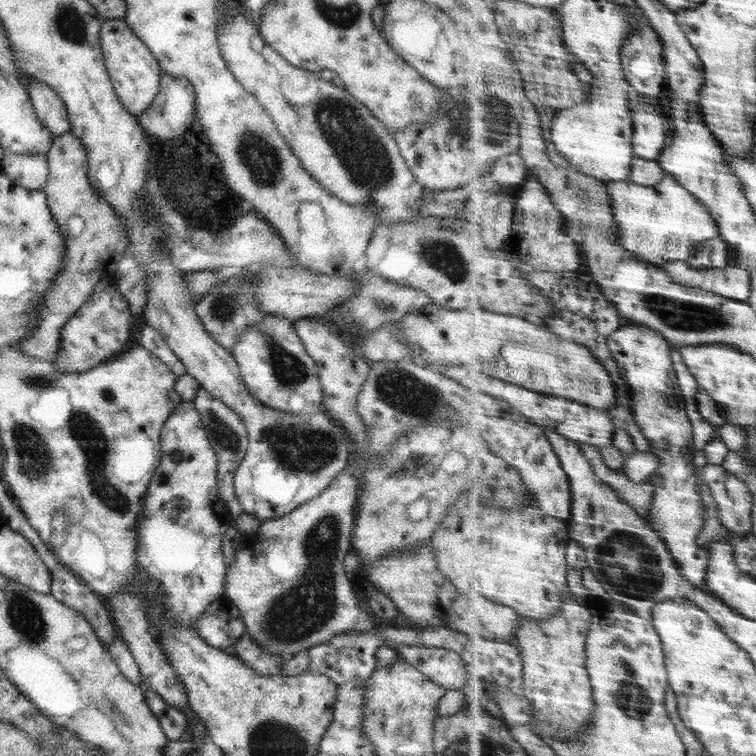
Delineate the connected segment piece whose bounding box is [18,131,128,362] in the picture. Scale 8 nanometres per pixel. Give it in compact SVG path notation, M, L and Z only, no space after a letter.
M68 131L56 135L48 157L48 180L43 188L46 200L56 224L64 233L66 254L62 272L52 280L52 286L44 300L38 304L38 320L32 336L20 340L21 352L46 361L56 361L60 350L60 327L88 300L94 287L103 278L113 278L118 262L124 257L128 246L128 229L116 215L116 209L104 201L88 179L88 152L82 141Z

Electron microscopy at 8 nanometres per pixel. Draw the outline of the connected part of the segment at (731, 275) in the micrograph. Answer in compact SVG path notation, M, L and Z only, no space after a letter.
M675 260L662 266L677 283L703 288L710 292L720 293L722 296L734 300L748 301L752 296L752 273L744 268L728 266L728 268L694 268L688 261Z

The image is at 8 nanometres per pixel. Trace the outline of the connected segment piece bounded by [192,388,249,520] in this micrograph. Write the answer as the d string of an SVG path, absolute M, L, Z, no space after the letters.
M204 389L198 390L198 394L192 400L192 404L195 406L196 413L199 415L200 421L204 424L204 430L206 430L208 440L211 447L214 449L217 458L217 476L218 476L218 500L222 501L226 505L226 510L229 512L229 516L234 520L241 514L244 514L244 509L236 497L235 489L233 486L234 472L242 459L244 458L247 445L249 444L248 434L246 426L242 423L242 420L230 409L225 406L217 398L214 398L208 391Z

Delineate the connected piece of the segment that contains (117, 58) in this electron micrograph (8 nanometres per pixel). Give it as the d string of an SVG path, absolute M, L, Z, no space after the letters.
M124 19L103 20L100 24L101 54L114 93L124 108L135 116L142 115L160 92L160 78L164 72L150 49L140 40Z

